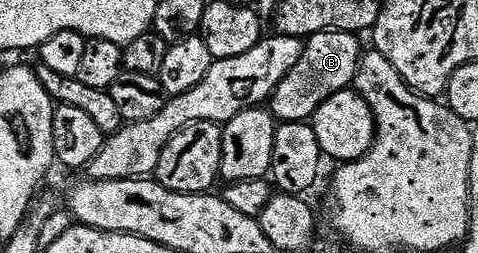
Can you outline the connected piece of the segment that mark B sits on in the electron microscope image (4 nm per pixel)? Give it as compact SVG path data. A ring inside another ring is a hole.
M323 31L307 38L299 63L291 67L291 75L287 75L273 92L271 112L278 122L309 121L315 110L331 99L331 95L350 88L361 62L361 41L358 34L339 31Z

